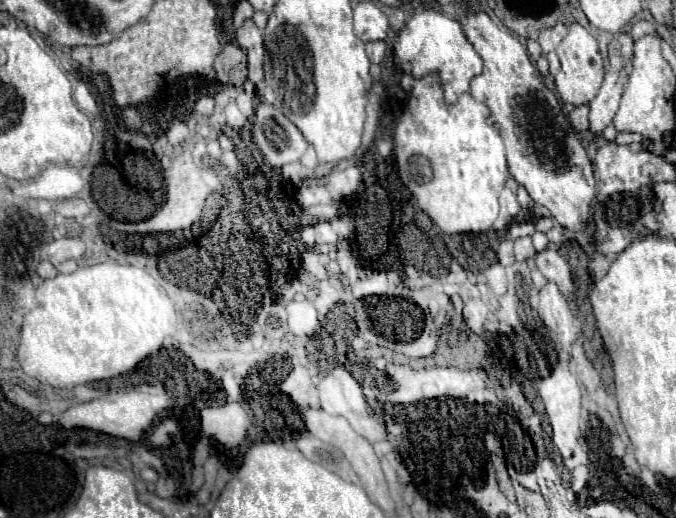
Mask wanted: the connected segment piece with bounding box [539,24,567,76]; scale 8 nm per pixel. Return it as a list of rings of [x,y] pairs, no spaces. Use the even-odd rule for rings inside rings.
[[[557,24],[557,26],[553,26],[553,28],[547,28],[545,32],[541,32],[541,36],[539,36],[539,44],[541,44],[541,48],[543,48],[543,56],[549,60],[549,72],[551,72],[551,76],[555,76],[557,72],[559,72],[559,58],[557,58],[557,54],[555,54],[555,48],[557,48],[557,44],[563,40],[563,36],[567,34],[567,28],[563,26],[563,24]]]

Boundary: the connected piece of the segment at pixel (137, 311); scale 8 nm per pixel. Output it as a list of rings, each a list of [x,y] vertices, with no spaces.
[[[117,262],[81,266],[73,274],[59,274],[55,278],[43,280],[43,284],[35,290],[35,298],[37,306],[23,314],[22,339],[17,358],[27,376],[51,388],[73,390],[75,386],[103,378],[117,378],[133,370],[145,356],[163,346],[175,320],[173,300],[155,278],[151,278],[141,268]]]

